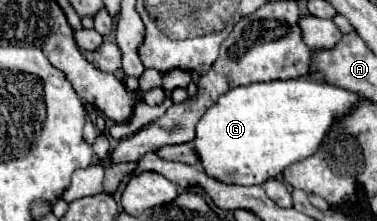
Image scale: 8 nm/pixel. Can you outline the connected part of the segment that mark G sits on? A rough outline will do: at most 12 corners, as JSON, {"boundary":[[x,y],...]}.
{"boundary":[[237,87],[201,117],[209,177],[261,185],[313,155],[357,93]]}

